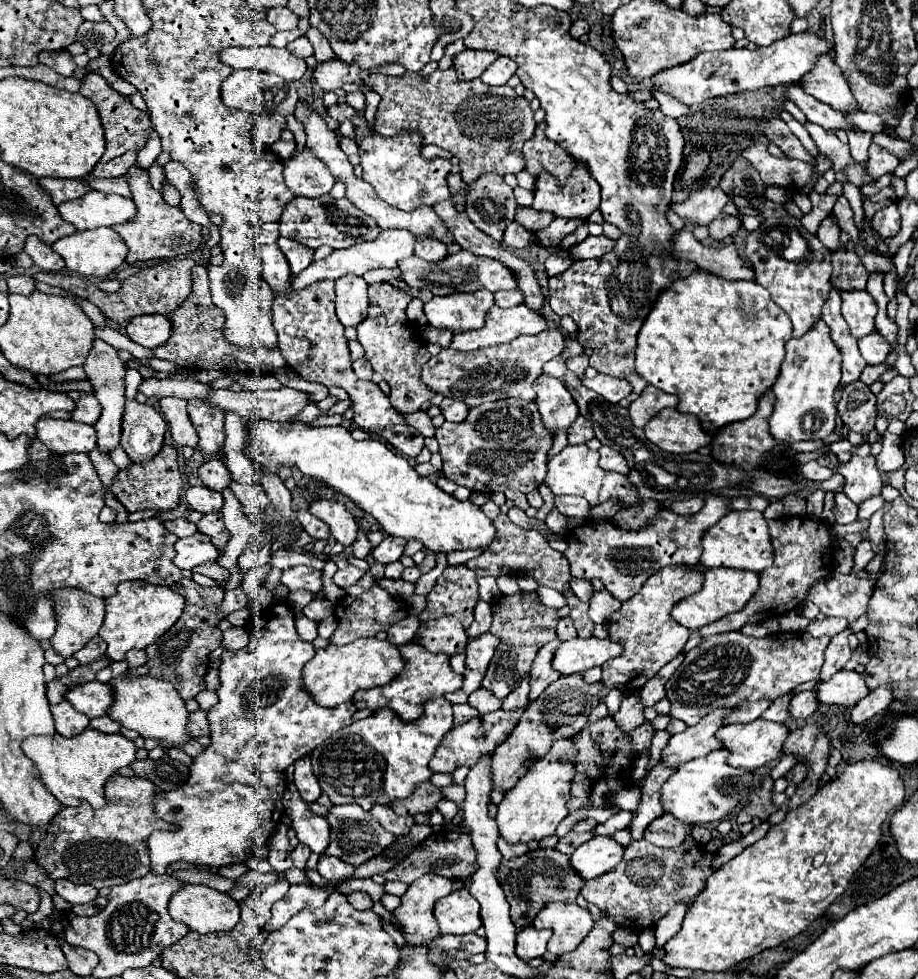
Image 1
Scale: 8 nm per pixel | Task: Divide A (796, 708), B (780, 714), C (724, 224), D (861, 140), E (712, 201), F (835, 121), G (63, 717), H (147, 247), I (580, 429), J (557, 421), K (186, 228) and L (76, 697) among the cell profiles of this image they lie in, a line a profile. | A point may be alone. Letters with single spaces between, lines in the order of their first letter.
A
B
C
D
E
F
G
H K
I
J
L

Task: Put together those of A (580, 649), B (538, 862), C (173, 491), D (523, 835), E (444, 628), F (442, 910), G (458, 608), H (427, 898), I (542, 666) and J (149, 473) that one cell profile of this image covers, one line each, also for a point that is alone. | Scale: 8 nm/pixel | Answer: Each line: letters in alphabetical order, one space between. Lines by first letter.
A
B
C J
D
E
F
G
H
I

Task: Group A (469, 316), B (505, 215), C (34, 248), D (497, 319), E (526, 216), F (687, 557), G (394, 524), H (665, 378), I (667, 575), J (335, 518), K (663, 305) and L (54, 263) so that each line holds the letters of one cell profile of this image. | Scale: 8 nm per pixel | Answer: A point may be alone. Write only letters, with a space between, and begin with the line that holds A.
A
B
C L
D
E
F
G
H K
I
J

